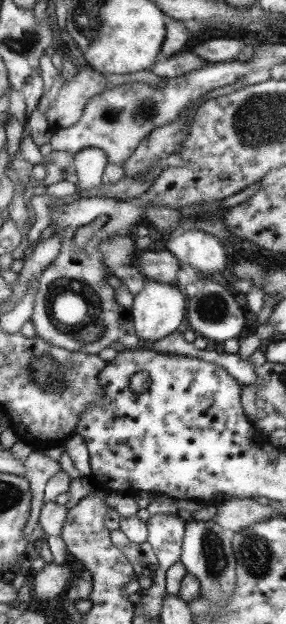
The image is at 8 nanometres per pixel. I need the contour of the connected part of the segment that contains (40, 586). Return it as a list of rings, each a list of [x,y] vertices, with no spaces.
[[[68,560],[60,566],[47,562],[42,570],[30,576],[31,592],[37,600],[53,599],[66,592],[71,584],[73,566],[68,566]]]

